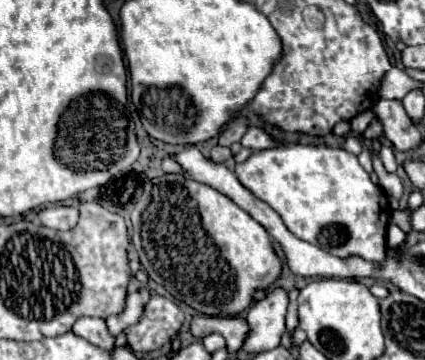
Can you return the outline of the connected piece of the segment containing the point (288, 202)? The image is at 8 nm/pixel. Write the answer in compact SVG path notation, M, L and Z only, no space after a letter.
M283 145L255 151L235 167L237 179L259 199L271 205L287 229L311 245L333 255L357 255L383 261L387 253L385 227L389 221L387 195L369 179L357 157L329 145Z

